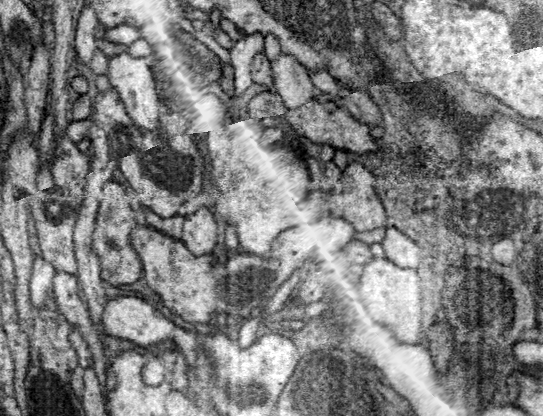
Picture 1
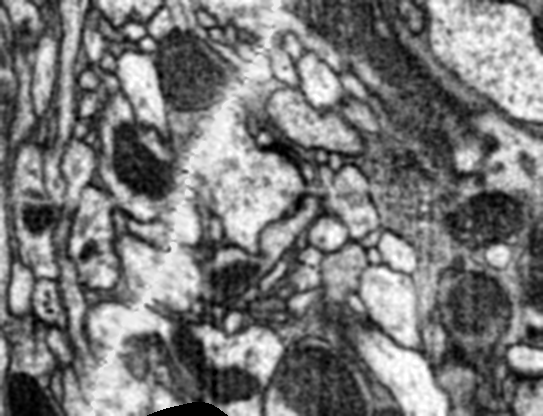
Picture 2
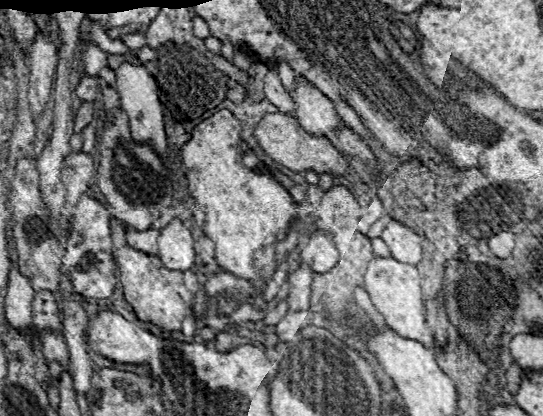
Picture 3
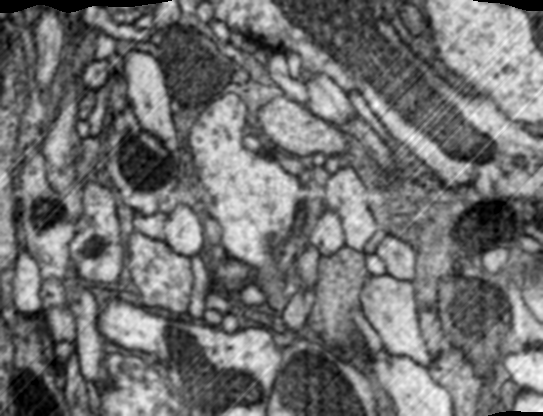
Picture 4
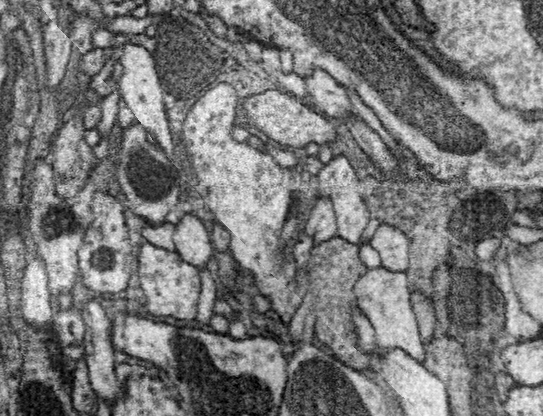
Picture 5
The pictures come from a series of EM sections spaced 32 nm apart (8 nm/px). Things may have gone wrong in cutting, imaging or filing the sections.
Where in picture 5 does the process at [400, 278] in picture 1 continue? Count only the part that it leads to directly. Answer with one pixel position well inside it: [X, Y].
[384, 295]

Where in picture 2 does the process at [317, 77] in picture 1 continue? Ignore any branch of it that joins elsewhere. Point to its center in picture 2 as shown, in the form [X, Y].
[352, 85]

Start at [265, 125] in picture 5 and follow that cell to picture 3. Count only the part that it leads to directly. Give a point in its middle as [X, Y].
[280, 137]

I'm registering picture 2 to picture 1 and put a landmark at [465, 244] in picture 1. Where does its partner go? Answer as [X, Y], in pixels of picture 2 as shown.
[458, 249]

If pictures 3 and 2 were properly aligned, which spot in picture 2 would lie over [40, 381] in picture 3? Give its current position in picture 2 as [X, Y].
[44, 371]

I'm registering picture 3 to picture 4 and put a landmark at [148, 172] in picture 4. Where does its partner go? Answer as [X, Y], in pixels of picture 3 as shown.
[141, 188]

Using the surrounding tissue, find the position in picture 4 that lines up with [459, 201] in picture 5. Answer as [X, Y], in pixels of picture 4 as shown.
[466, 210]

